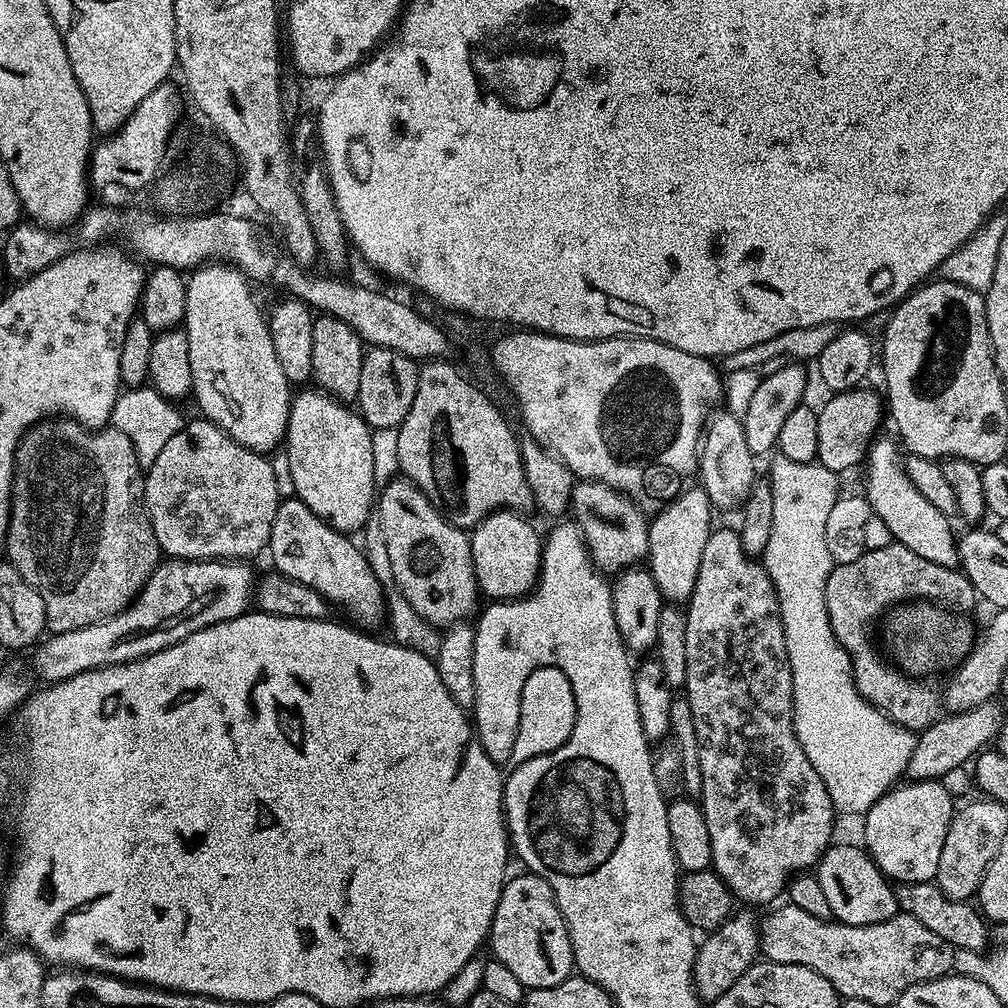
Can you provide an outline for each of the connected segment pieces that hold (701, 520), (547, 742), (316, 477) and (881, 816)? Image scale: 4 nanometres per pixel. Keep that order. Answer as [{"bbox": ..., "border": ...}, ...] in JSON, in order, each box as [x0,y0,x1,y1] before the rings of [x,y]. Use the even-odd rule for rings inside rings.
[{"bbox":[646,486,714,602],"border":[[[699,486],[688,488],[681,496],[675,496],[673,495],[651,517],[648,526],[646,567],[652,573],[660,595],[665,601],[686,602],[692,597],[694,582],[698,582],[702,550],[706,550],[706,542],[714,530],[714,523],[712,524],[714,512],[707,494]]]},{"bbox":[504,667,576,771],"border":[[[557,667],[533,668],[529,678],[520,688],[519,726],[515,732],[511,756],[504,761],[507,771],[512,771],[530,758],[552,753],[569,740],[576,721],[576,703],[573,687],[566,674]]]},{"bbox":[286,390,378,534],"border":[[[300,390],[292,397],[292,409],[288,415],[286,451],[290,458],[290,474],[294,478],[295,499],[304,500],[322,522],[345,534],[356,534],[363,529],[367,518],[374,511],[378,487],[374,480],[373,451],[371,438],[373,429],[361,418],[359,411],[352,412],[347,403],[341,402],[327,392]]]},{"bbox":[863,780,954,884],"border":[[[940,780],[897,783],[882,798],[878,798],[868,812],[863,813],[863,847],[889,881],[900,884],[935,881],[938,860],[954,813],[952,796],[942,785]]]}]

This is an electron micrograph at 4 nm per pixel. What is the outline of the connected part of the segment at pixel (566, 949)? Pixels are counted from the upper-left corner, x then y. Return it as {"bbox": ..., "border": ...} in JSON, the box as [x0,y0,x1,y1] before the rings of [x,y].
{"bbox":[490,875,574,989],"border":[[[513,875],[504,881],[504,889],[498,898],[498,910],[494,910],[494,922],[490,933],[491,955],[498,962],[502,962],[502,966],[512,971],[514,978],[518,978],[518,982],[522,982],[525,989],[558,986],[574,972],[568,927],[564,921],[564,915],[560,913],[558,902],[554,898],[554,890],[550,890],[548,883],[541,876],[523,875],[516,877]]]}

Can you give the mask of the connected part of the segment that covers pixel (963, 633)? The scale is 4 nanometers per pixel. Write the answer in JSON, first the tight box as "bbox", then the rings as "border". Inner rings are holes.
{"bbox":[884,602,978,678],"border":[[[905,602],[895,605],[887,616],[884,622],[884,640],[892,651],[891,659],[899,671],[913,678],[928,678],[931,672],[947,673],[955,669],[971,652],[978,636],[978,632],[972,629],[971,622],[964,617],[967,615],[948,606]]]}

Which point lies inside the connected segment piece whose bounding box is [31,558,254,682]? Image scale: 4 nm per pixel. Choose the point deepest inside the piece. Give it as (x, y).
(181, 597)

